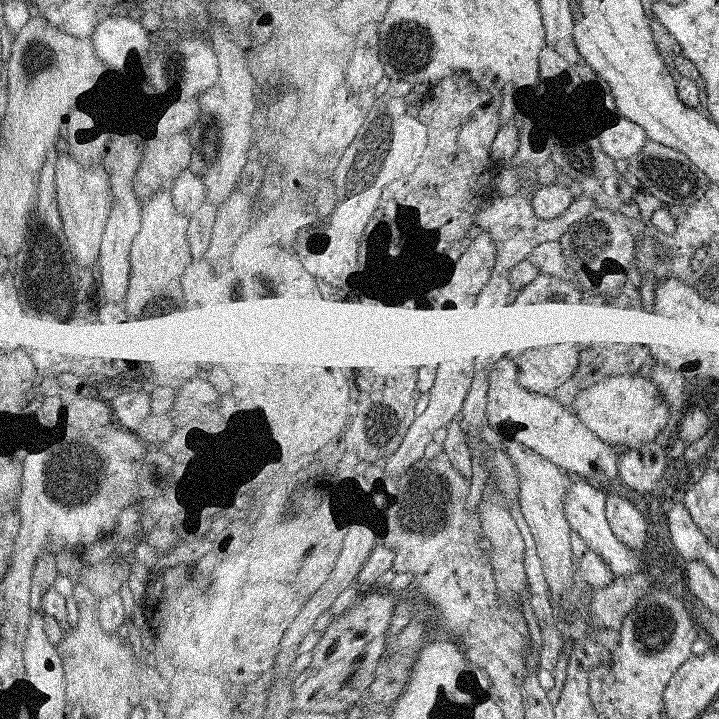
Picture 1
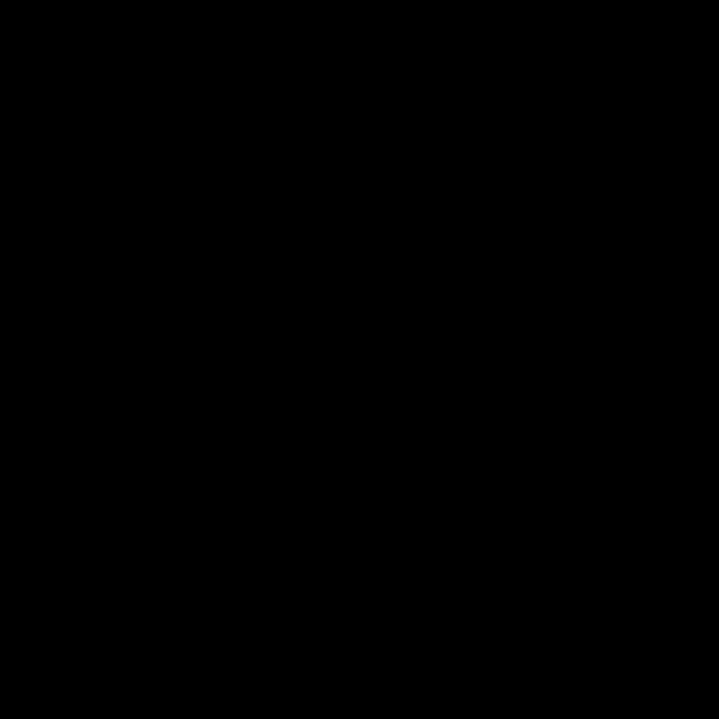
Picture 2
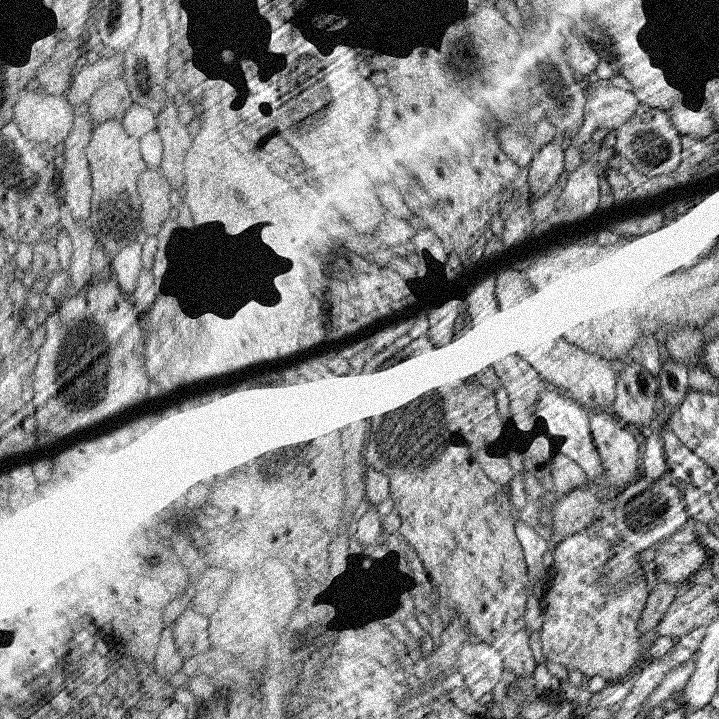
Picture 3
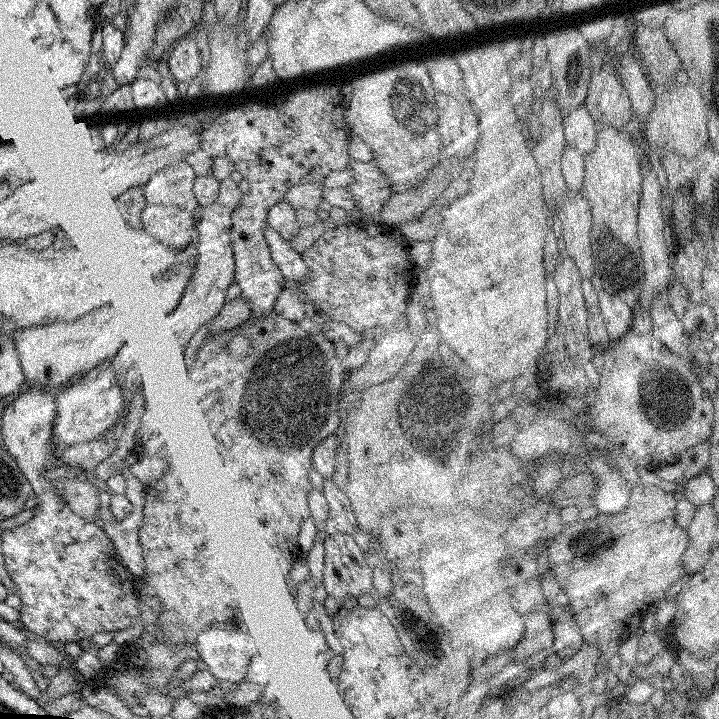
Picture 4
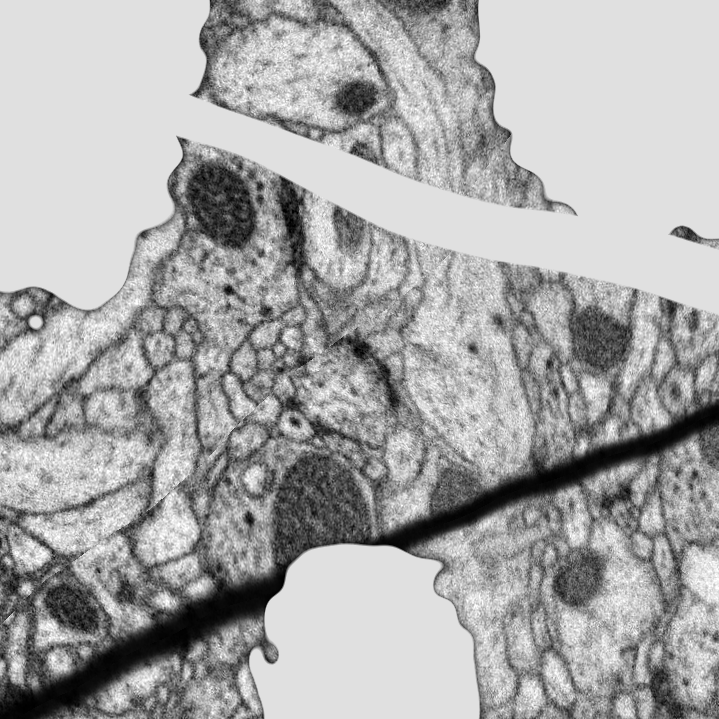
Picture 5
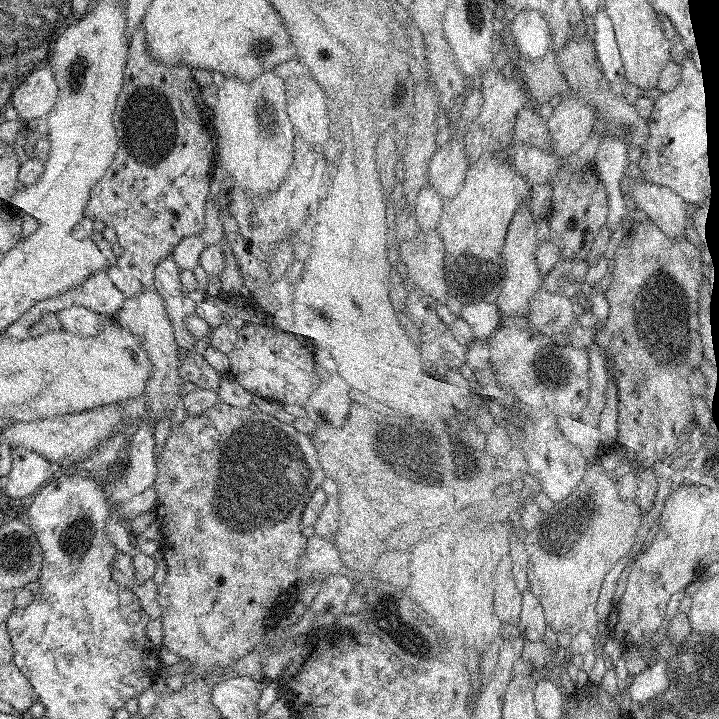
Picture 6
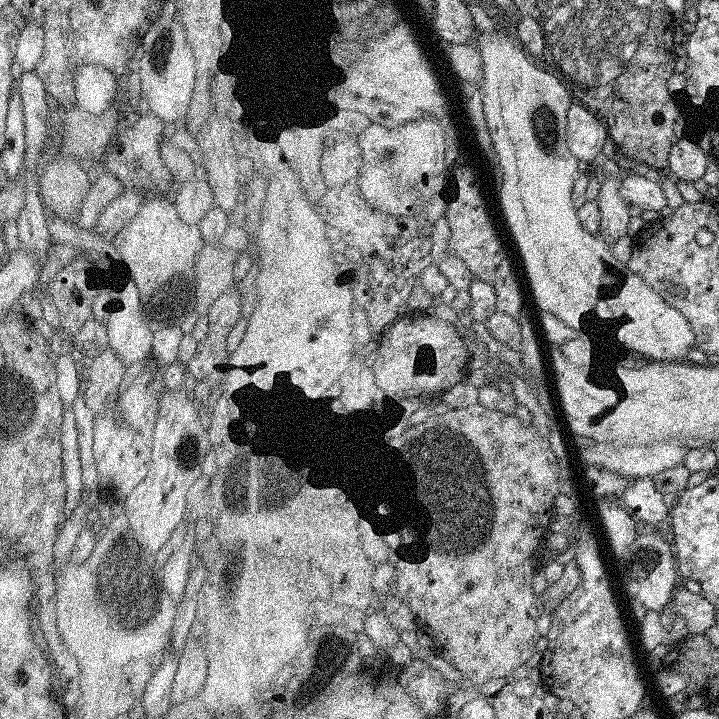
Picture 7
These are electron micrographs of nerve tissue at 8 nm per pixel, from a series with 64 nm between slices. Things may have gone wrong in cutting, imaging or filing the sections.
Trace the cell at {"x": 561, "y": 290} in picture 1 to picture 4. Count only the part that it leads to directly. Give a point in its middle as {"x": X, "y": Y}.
{"x": 175, "y": 228}

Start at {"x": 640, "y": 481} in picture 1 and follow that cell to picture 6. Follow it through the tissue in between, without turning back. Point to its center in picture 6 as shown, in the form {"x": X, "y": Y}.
{"x": 29, "y": 472}

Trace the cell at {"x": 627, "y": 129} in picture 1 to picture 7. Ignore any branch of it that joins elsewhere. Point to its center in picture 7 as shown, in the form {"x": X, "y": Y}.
{"x": 640, "y": 191}

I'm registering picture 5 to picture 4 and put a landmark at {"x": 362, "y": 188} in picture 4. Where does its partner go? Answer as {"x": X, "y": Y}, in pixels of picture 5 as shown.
{"x": 310, "y": 327}

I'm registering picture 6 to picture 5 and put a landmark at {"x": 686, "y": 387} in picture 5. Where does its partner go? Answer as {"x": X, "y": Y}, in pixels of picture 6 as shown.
{"x": 578, "y": 273}

